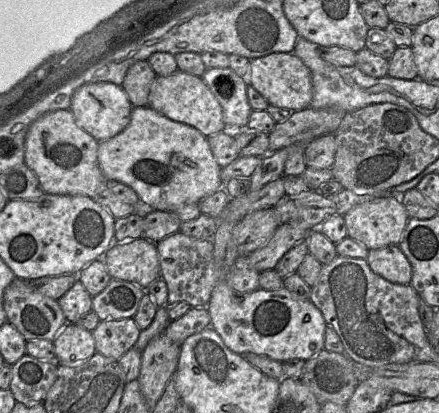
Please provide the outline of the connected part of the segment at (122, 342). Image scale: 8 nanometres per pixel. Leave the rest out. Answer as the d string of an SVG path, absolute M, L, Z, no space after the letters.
M133 318L100 321L92 331L97 353L120 359L133 348L141 330Z

